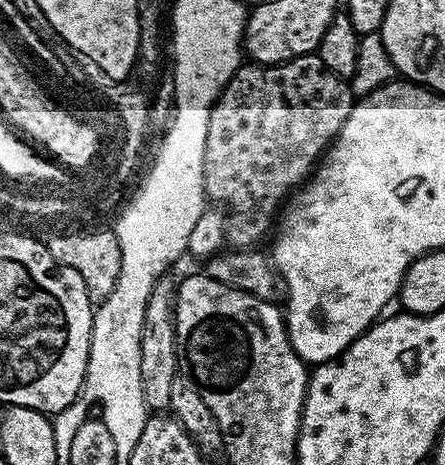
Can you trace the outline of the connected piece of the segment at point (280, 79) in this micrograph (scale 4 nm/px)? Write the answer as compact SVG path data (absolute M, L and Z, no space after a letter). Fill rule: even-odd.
M319 54L299 55L297 59L289 59L286 63L261 65L255 61L237 67L236 72L220 93L220 98L212 104L210 121L206 129L206 149L204 150L204 193L209 200L225 199L227 212L227 242L236 249L252 249L268 230L274 227L274 220L281 210L282 204L311 176L314 168L319 164L323 154L328 150L337 133L342 129L346 117L350 117L350 109L354 102L352 88L343 79L339 79L319 57Z

